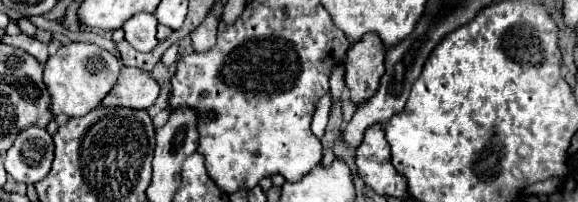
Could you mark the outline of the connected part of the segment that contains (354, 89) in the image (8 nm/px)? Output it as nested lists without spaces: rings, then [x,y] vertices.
[[[375,34],[363,36],[355,42],[343,60],[345,66],[345,86],[349,88],[349,98],[357,106],[367,102],[377,92],[377,82],[385,72],[385,46]]]

